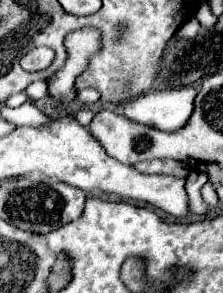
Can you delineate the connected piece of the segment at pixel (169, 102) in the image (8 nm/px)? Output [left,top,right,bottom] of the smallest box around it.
[123,87,197,131]

